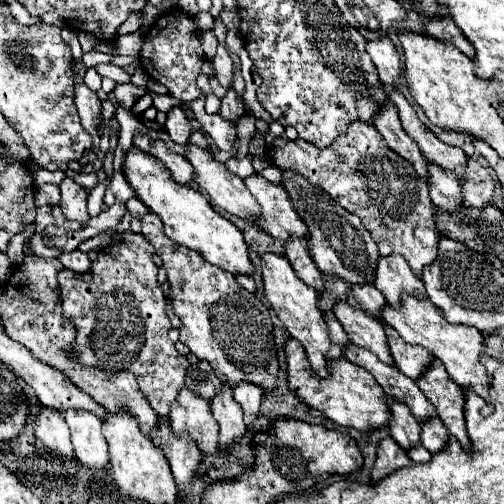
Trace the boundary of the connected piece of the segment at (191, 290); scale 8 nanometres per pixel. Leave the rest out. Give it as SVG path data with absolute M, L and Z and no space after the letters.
M146 214L142 220L142 234L154 246L156 254L162 258L164 268L168 272L168 282L172 286L172 300L174 300L174 314L180 318L180 342L190 348L190 352L210 362L220 382L234 384L250 382L262 392L272 392L278 382L278 354L274 350L264 350L262 344L272 344L272 318L270 310L258 300L256 294L244 290L236 278L218 268L208 264L198 252L188 250L176 242L172 242L162 228L162 220L156 214Z

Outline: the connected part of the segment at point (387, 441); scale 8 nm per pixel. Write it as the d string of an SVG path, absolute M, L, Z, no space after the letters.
M384 438L378 446L378 458L376 458L376 464L372 470L372 484L378 484L388 474L392 474L404 466L410 466L410 464L412 464L412 460L408 458L408 454L402 448L398 448L398 444L392 438Z

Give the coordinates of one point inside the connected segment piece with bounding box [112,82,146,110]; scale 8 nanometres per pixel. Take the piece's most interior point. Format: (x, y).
(126, 94)

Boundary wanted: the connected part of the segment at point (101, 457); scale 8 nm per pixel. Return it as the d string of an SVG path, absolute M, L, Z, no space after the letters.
M66 410L64 420L72 432L78 460L88 470L108 470L108 444L102 436L102 420L86 410Z

